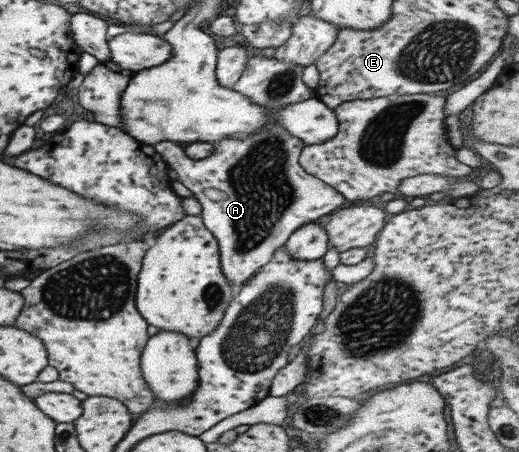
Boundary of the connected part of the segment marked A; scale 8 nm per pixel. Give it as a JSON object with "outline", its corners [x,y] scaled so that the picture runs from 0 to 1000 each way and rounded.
{"outline":[[[513,270],[470,308],[426,308],[410,319],[407,343],[380,354],[358,347],[335,316],[312,316],[312,325],[301,325],[299,334],[320,356],[322,369],[341,383],[341,400],[385,447],[389,493],[420,533],[428,606],[443,617],[439,624],[457,644],[462,631],[520,577],[524,560],[549,540],[559,515],[566,515],[578,498],[661,458],[669,440],[578,369],[574,347],[586,327],[582,312],[566,305],[536,270]]]}

